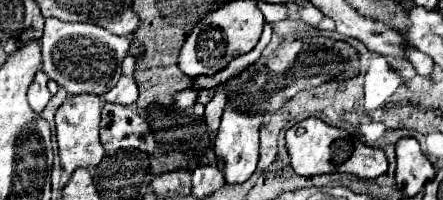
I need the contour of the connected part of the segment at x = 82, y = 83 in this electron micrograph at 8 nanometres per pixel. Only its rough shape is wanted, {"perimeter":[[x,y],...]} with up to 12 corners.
{"perimeter":[[46,18],[44,72],[68,94],[104,94],[130,40]]}

